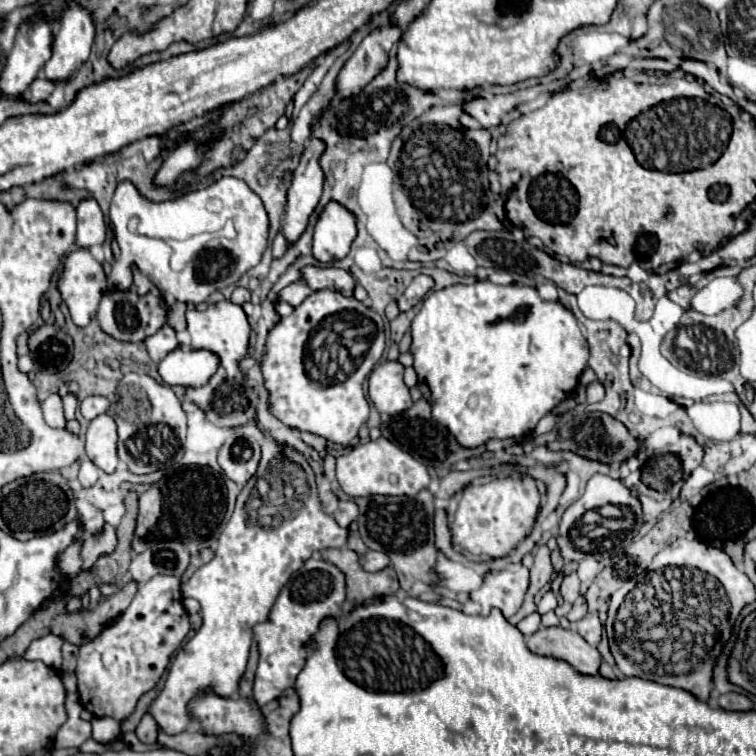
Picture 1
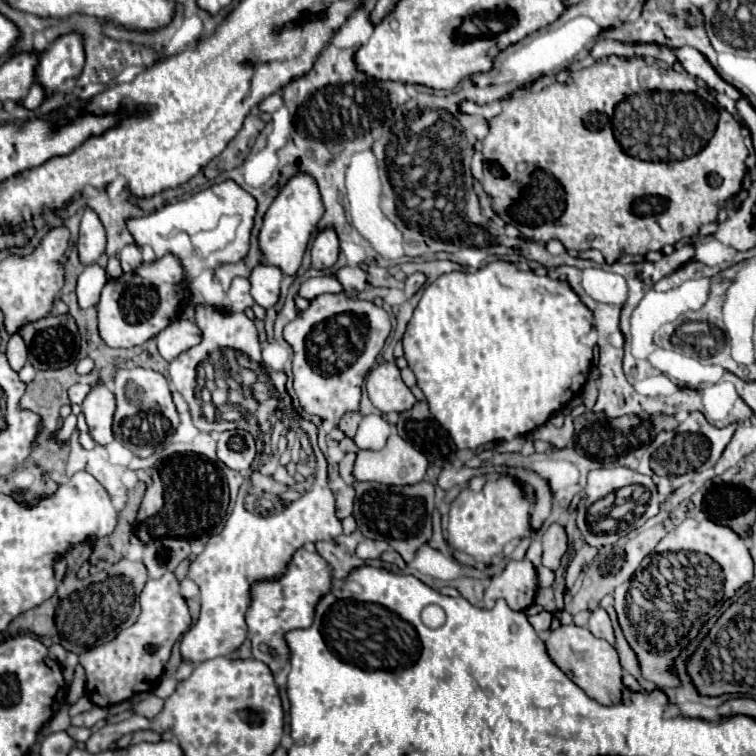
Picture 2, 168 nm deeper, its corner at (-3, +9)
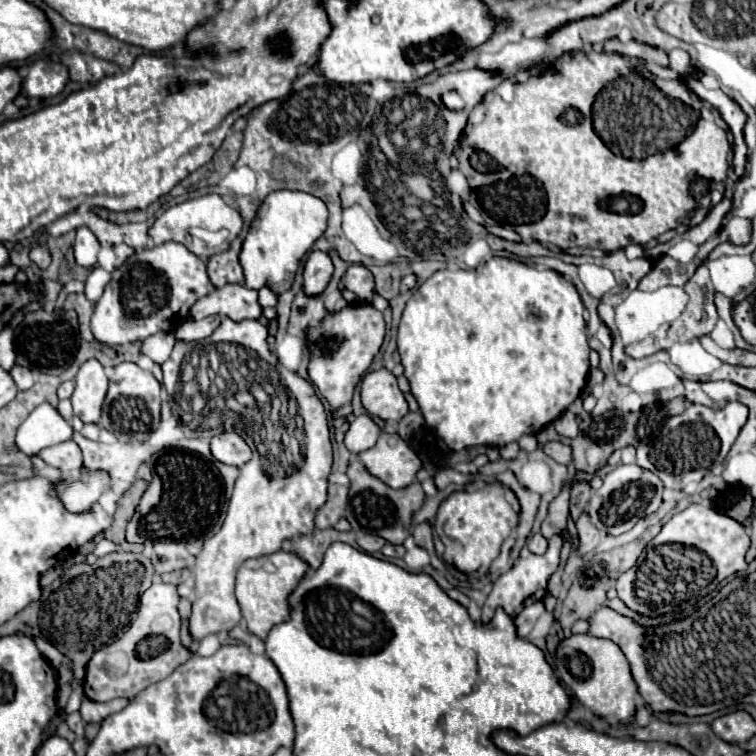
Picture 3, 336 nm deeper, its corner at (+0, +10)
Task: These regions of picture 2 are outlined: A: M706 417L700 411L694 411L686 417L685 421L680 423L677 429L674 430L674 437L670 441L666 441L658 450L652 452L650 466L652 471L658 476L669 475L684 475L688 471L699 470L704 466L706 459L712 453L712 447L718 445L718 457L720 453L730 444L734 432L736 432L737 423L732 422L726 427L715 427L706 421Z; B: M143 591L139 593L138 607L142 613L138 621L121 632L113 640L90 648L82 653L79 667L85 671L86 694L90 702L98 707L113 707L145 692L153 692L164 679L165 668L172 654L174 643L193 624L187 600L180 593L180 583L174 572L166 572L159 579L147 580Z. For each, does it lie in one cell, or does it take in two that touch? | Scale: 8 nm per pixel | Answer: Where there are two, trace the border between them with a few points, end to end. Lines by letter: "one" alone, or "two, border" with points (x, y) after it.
A: one
B: one

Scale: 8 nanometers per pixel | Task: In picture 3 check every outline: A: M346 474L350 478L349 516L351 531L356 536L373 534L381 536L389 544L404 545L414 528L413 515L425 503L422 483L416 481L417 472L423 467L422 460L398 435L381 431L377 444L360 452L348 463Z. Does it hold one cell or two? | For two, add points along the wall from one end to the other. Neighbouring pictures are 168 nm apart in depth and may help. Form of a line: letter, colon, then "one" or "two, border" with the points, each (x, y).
A: two, border (356, 456), (372, 475), (391, 487), (401, 488), (415, 482)

